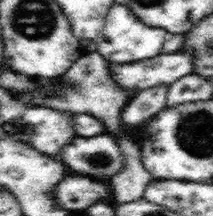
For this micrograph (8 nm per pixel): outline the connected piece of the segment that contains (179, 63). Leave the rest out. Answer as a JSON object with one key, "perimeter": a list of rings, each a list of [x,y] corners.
{"perimeter":[[[190,52],[159,54],[151,59],[132,63],[112,62],[110,71],[120,87],[138,91],[160,85],[172,84],[182,76],[194,72],[194,56]]]}

